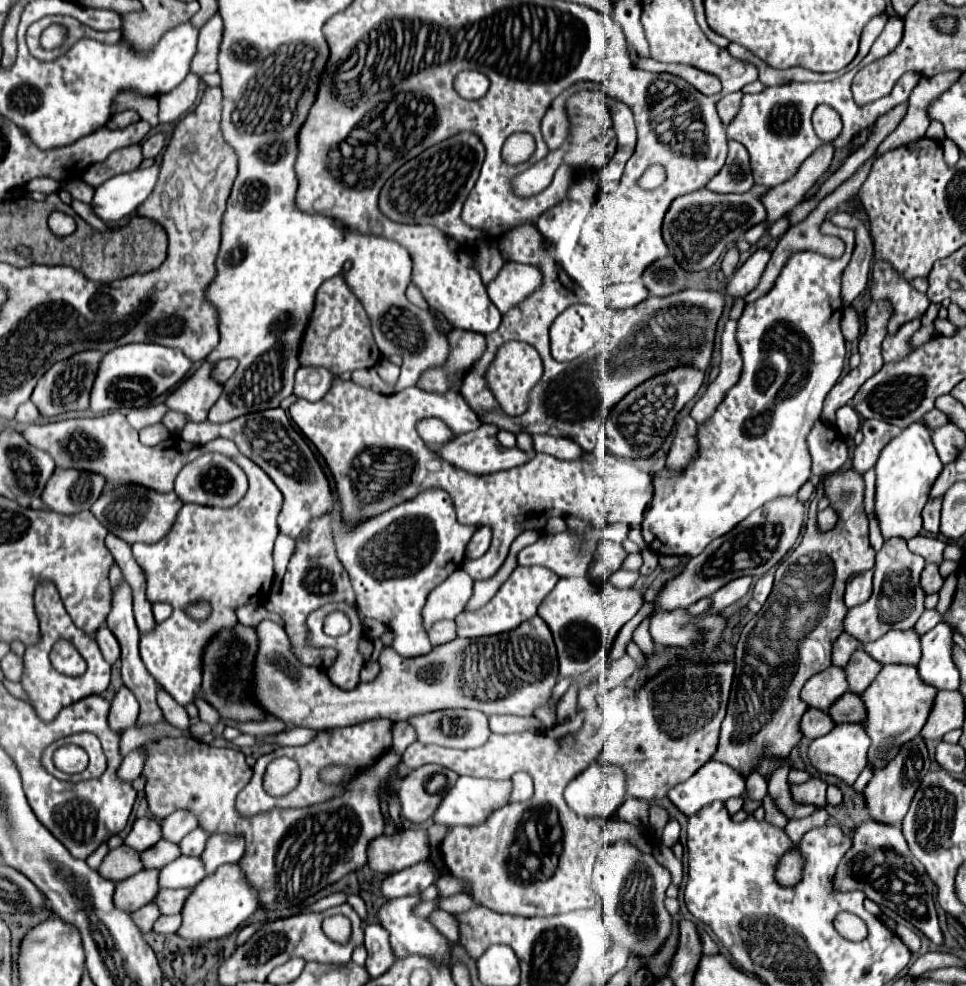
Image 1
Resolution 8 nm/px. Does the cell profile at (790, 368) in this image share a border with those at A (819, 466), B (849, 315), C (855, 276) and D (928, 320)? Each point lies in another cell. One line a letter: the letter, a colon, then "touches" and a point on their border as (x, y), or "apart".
A: touches (806, 446)
B: touches (840, 326)
C: touches (849, 262)
D: apart

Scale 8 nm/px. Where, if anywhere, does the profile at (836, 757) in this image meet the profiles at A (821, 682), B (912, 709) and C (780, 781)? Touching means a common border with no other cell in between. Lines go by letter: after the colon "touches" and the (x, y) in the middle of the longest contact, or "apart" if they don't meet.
A: apart
B: touches (869, 738)
C: apart

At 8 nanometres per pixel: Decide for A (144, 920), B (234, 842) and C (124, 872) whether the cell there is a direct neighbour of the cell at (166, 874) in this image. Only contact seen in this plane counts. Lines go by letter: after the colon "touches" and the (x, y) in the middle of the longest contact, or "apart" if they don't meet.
A: apart
B: touches (203, 864)
C: apart

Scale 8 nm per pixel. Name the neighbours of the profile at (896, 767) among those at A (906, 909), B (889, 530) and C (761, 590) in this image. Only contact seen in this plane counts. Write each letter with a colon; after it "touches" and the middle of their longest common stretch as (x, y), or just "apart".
A: touches (884, 822)
B: apart
C: apart

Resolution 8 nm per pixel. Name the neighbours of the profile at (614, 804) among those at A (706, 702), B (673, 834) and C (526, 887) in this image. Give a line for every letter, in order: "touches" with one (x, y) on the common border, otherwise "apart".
A: touches (623, 772)
B: apart
C: touches (572, 808)

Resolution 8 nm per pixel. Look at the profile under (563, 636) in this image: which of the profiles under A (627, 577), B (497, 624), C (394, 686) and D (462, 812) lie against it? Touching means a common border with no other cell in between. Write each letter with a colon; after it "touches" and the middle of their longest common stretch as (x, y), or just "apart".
A: touches (618, 586)
B: touches (547, 595)
C: touches (551, 634)
D: apart

